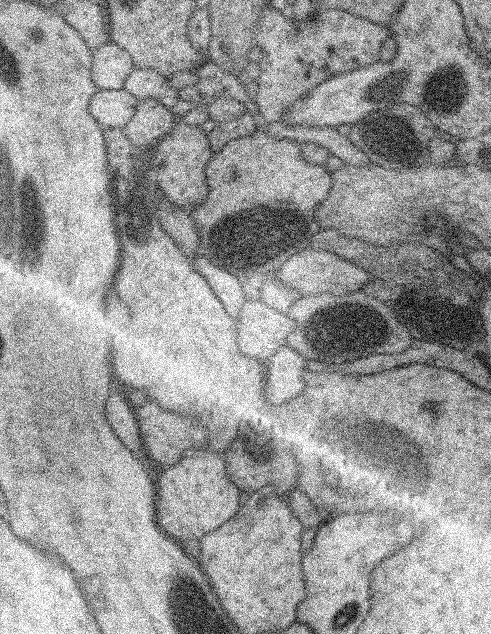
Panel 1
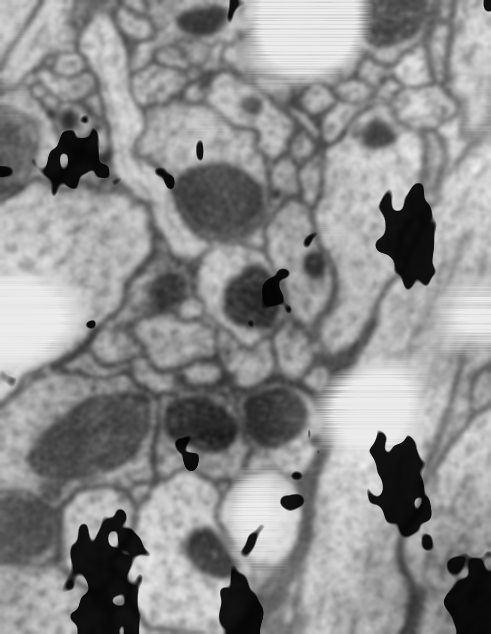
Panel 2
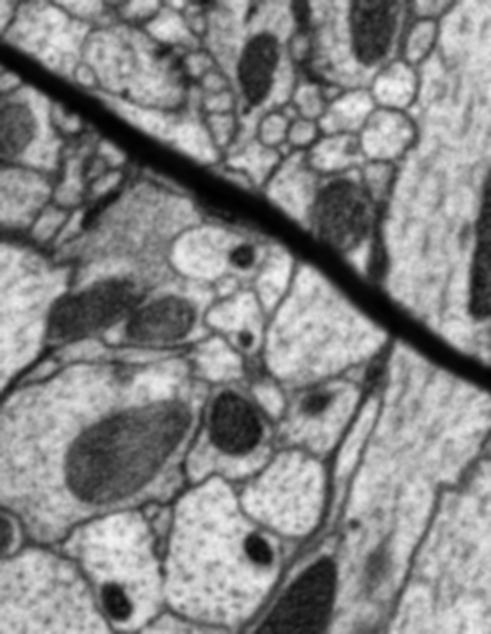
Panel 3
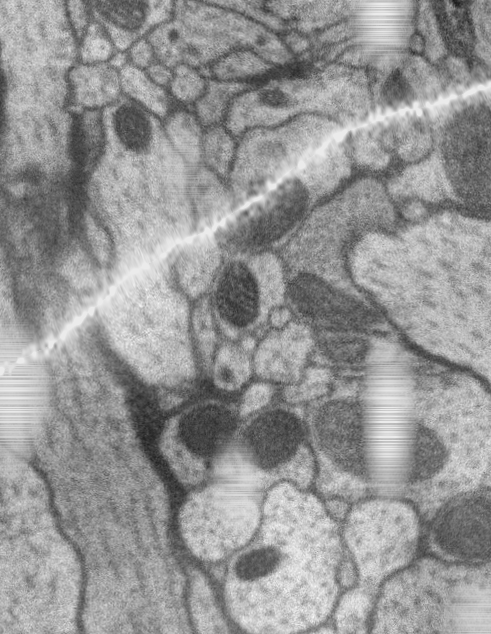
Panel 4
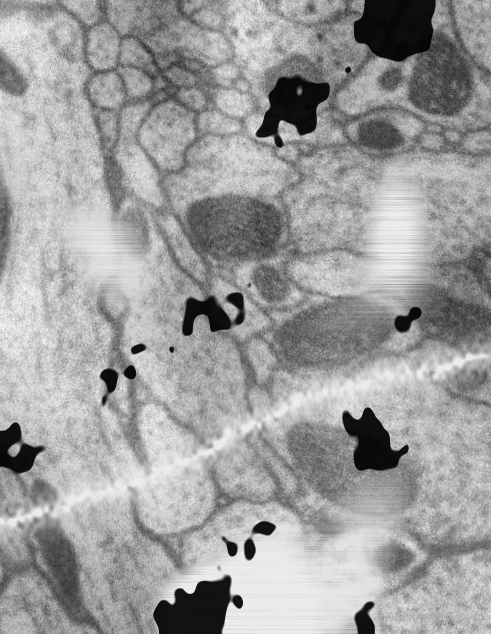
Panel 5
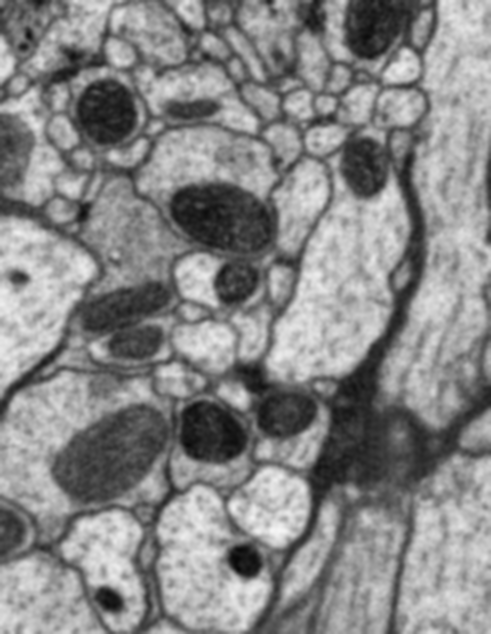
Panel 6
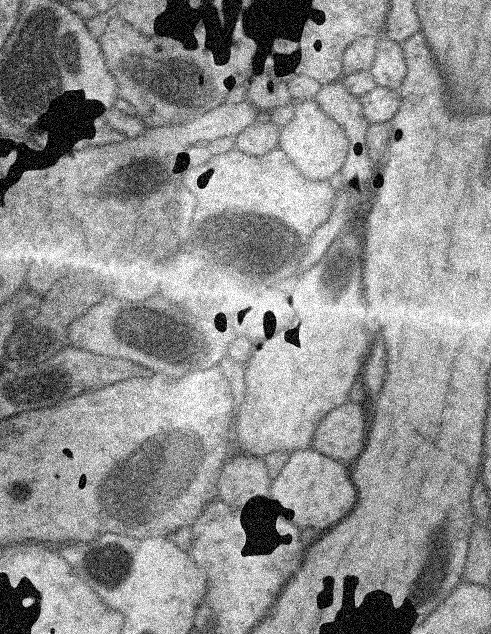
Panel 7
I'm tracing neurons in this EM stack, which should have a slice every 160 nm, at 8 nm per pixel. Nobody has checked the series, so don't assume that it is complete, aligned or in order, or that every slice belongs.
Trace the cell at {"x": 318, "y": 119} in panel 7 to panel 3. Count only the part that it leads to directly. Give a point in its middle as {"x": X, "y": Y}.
{"x": 290, "y": 196}

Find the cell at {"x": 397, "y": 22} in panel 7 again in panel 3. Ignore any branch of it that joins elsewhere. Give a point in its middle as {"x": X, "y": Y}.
{"x": 420, "y": 43}

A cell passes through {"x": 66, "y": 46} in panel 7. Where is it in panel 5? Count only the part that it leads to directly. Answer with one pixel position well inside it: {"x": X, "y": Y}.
{"x": 423, "y": 74}

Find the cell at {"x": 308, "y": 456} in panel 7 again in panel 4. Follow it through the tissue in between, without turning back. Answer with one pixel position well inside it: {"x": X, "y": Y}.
{"x": 215, "y": 520}

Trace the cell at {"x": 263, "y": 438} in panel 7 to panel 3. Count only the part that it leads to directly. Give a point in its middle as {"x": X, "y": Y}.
{"x": 344, "y": 308}

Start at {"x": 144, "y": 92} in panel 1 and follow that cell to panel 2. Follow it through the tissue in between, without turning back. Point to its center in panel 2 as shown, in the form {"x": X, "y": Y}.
{"x": 334, "y": 123}

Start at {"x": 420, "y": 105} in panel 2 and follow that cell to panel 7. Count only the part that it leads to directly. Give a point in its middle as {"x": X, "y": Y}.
{"x": 380, "y": 104}

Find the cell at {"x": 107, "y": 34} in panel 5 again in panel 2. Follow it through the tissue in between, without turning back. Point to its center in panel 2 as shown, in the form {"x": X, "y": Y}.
{"x": 413, "y": 70}

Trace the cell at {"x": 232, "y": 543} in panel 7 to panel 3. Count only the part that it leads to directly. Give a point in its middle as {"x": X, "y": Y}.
{"x": 220, "y": 566}

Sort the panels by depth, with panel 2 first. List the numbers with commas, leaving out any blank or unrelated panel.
2, 4, 6, 3, 1, 5, 7

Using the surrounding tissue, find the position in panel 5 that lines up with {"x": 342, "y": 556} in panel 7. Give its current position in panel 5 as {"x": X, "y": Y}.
{"x": 142, "y": 561}

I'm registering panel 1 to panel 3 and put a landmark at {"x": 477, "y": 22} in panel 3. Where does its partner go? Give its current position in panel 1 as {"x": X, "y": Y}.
{"x": 28, "y": 7}

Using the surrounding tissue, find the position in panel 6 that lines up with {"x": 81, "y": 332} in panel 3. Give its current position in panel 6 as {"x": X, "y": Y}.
{"x": 71, "y": 340}

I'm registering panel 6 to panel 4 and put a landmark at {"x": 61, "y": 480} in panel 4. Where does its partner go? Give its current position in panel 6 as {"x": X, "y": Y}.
{"x": 409, "y": 472}

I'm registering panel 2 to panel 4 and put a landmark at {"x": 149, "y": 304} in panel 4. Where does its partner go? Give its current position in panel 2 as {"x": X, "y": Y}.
{"x": 340, "y": 295}

